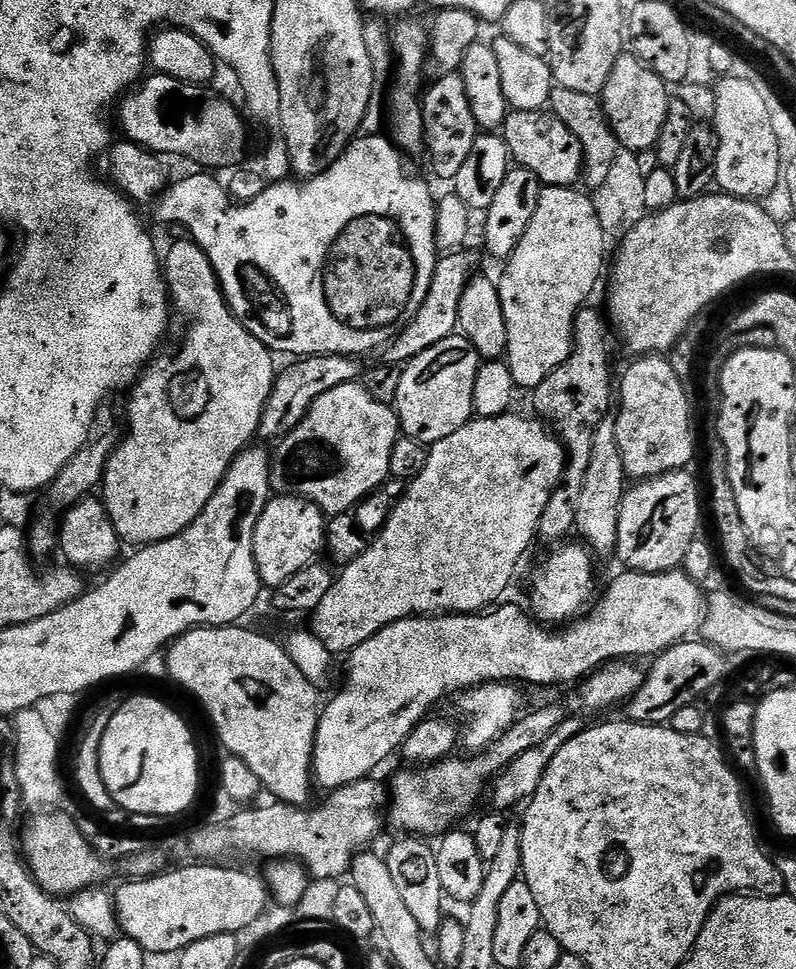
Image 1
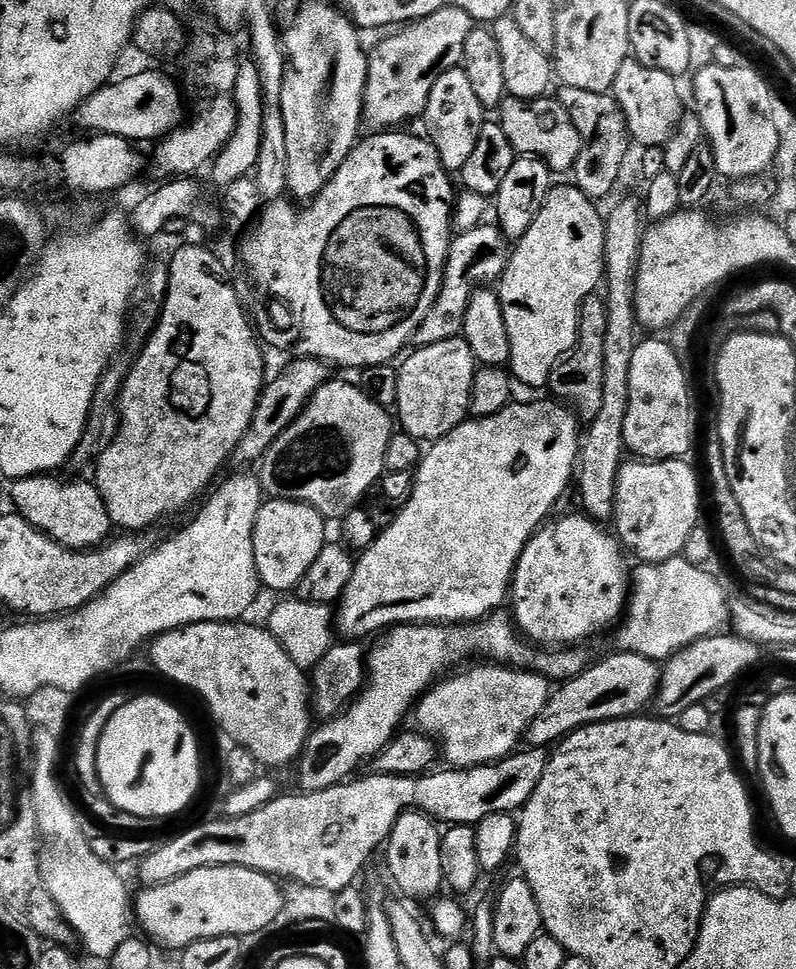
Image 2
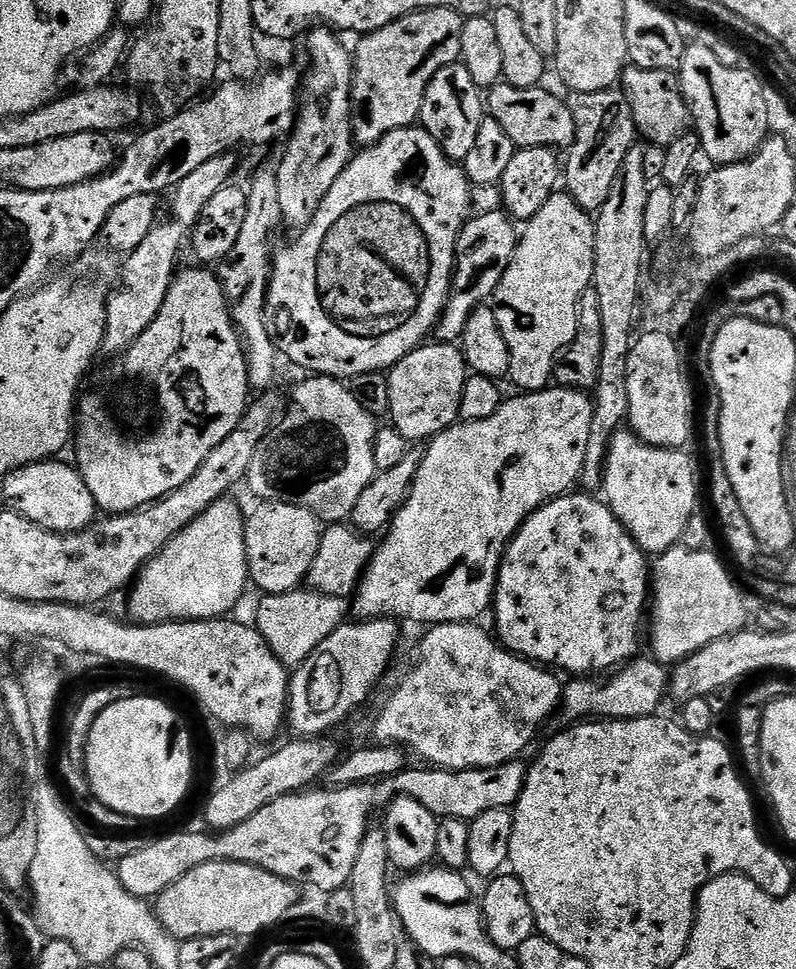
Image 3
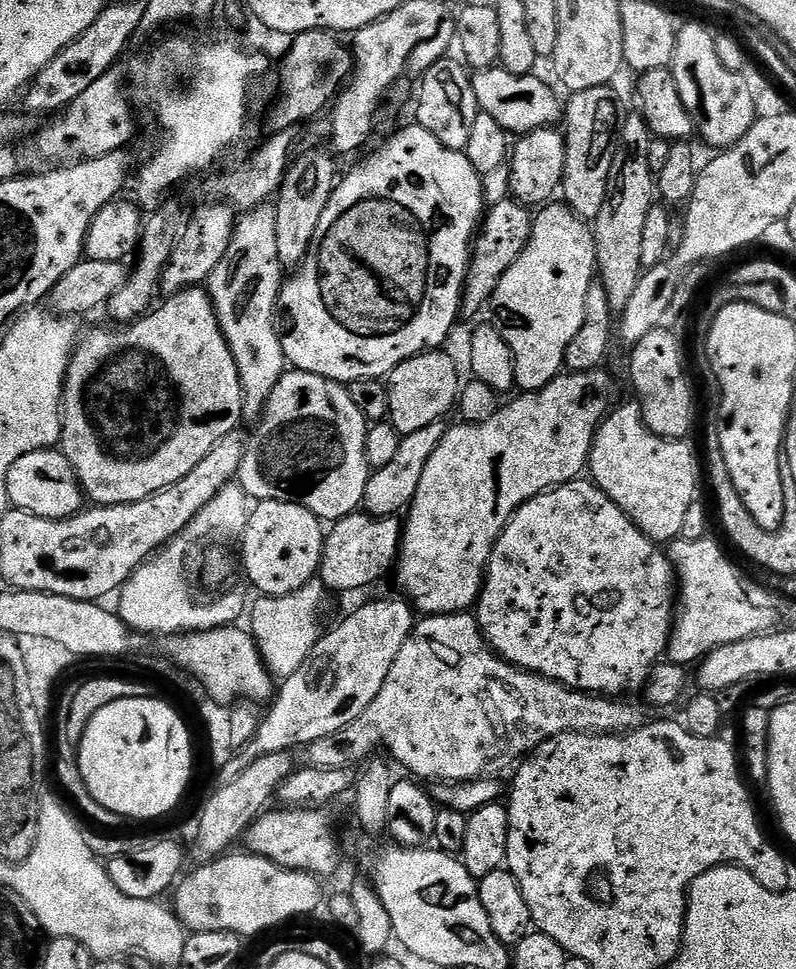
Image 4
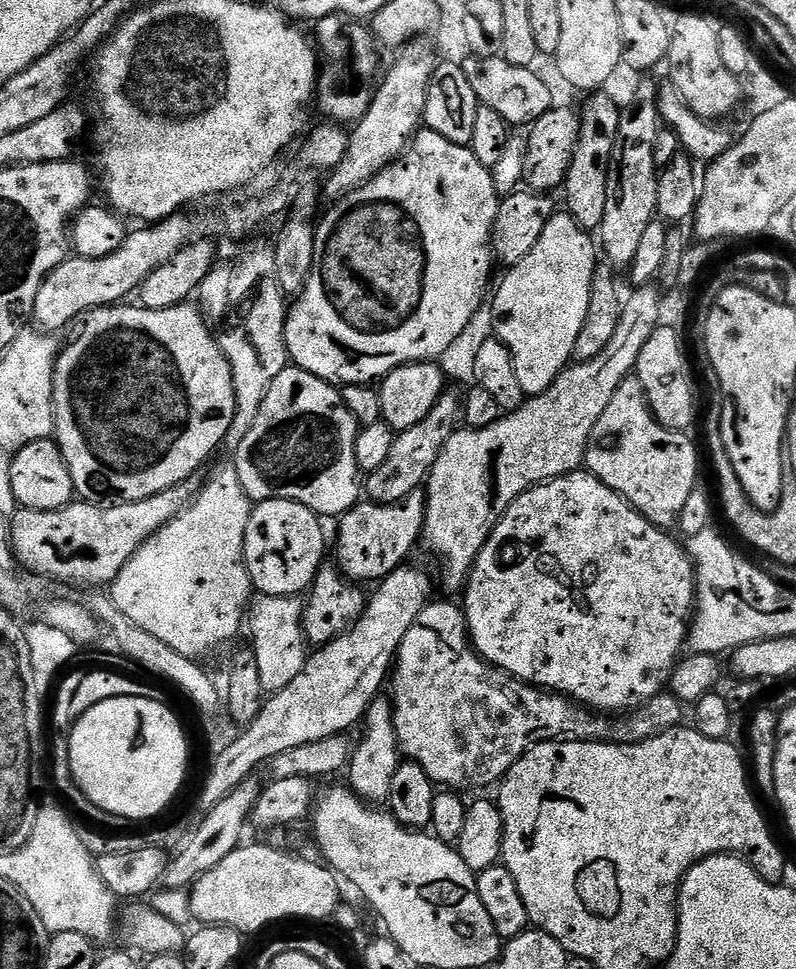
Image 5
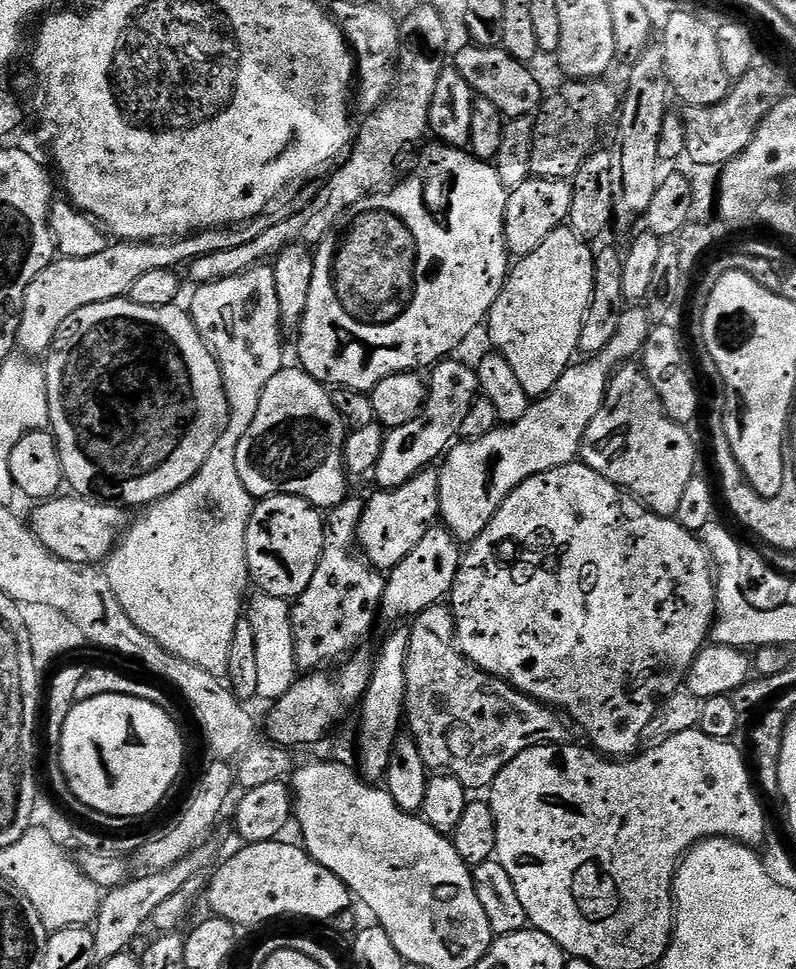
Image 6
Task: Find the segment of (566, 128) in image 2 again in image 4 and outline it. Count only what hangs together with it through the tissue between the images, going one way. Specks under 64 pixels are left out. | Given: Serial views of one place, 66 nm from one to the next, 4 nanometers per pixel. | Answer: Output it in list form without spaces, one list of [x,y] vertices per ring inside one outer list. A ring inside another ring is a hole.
[[[499,66],[479,69],[472,76],[472,85],[481,112],[494,118],[509,134],[523,134],[559,125],[559,120],[560,123],[562,120],[562,100],[560,104],[555,90],[538,77],[536,74],[531,76],[510,74],[510,70]]]

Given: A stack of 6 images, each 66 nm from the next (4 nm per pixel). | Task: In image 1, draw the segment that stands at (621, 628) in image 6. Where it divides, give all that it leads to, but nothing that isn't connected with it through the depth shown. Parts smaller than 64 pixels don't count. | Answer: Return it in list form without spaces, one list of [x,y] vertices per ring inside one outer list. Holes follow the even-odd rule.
[[[564,542],[559,545],[560,548],[557,550],[557,552],[552,552],[549,554],[548,557],[545,558],[544,561],[541,562],[540,565],[536,568],[536,573],[532,576],[532,608],[530,607],[530,612],[533,617],[539,623],[545,625],[545,626],[564,626],[567,625],[569,622],[577,619],[593,603],[594,597],[597,595],[596,592],[596,572],[594,569],[592,569],[592,560],[594,561],[593,553],[589,552],[587,547],[583,543],[575,542],[576,544],[568,544],[572,542]]]

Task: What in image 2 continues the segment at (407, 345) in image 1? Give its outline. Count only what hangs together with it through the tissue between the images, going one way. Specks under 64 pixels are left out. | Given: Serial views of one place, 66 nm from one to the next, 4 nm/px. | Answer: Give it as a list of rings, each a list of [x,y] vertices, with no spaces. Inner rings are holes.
[[[485,222],[474,230],[459,233],[448,246],[448,261],[444,267],[438,298],[434,298],[430,314],[422,318],[422,326],[418,326],[418,330],[412,335],[411,343],[416,348],[425,348],[434,346],[434,342],[457,339],[464,331],[466,306],[470,298],[479,288],[495,285],[499,281],[504,268],[508,265],[509,255],[509,241],[504,239],[495,223]]]

